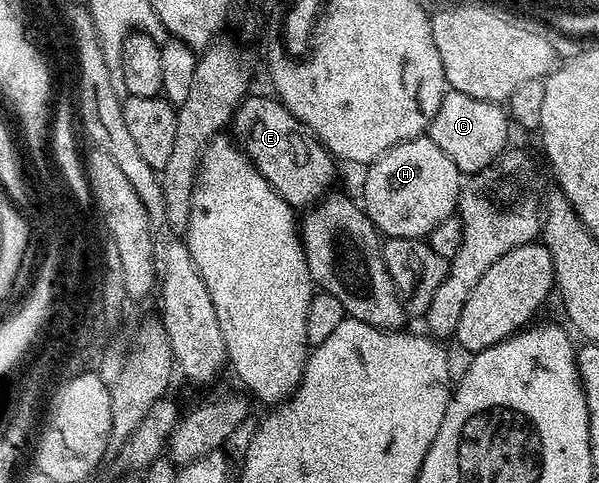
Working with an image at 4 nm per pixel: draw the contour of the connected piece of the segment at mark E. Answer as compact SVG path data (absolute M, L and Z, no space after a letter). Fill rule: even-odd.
M248 95L238 105L232 118L232 130L234 129L235 133L233 136L240 142L241 148L251 163L260 171L260 175L264 175L266 182L290 204L291 209L295 211L309 210L331 192L332 186L330 184L334 181L335 158L331 157L322 142L306 126L297 121L282 106L281 101L273 96L270 96L271 98L254 96Z

